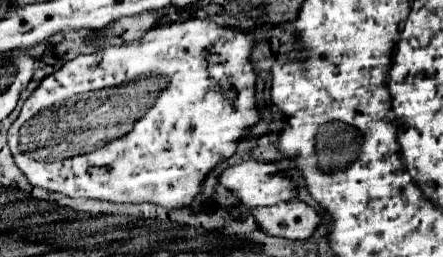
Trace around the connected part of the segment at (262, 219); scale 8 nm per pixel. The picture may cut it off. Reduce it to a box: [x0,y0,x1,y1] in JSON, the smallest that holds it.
[252,201,320,239]

